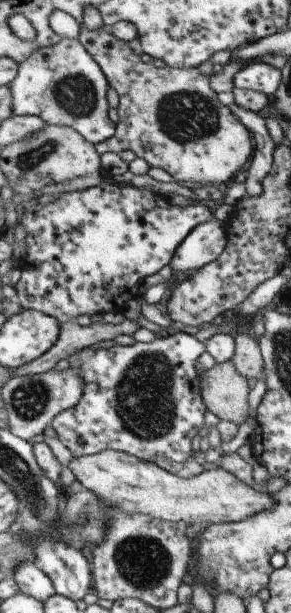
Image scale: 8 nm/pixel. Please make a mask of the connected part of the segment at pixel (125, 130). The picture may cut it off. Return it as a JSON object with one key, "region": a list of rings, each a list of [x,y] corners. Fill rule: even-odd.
{"region":[[[81,25],[80,42],[104,70],[105,77],[120,98],[119,120],[116,135],[97,145],[101,155],[130,150],[136,157],[147,160],[151,167],[164,169],[176,181],[205,184],[205,182],[231,183],[231,178],[243,170],[253,154],[255,144],[249,129],[233,114],[228,106],[219,101],[211,85],[212,74],[201,74],[198,68],[173,68],[133,52],[128,42],[114,36],[110,28],[86,28]]]}

